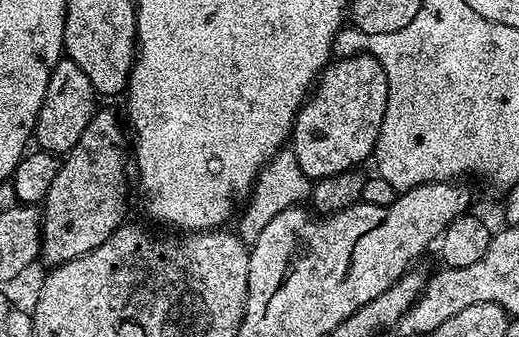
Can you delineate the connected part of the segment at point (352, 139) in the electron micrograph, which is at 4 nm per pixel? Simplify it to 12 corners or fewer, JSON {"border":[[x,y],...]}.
{"border":[[333,59],[292,124],[315,182],[376,151],[386,70]]}

